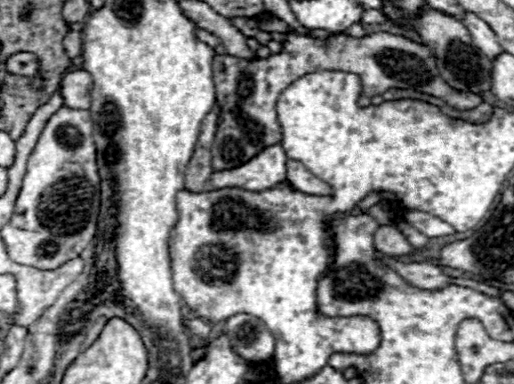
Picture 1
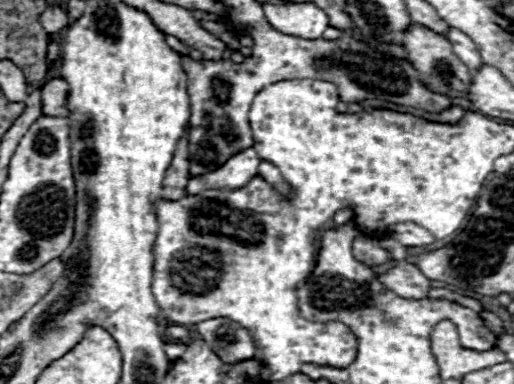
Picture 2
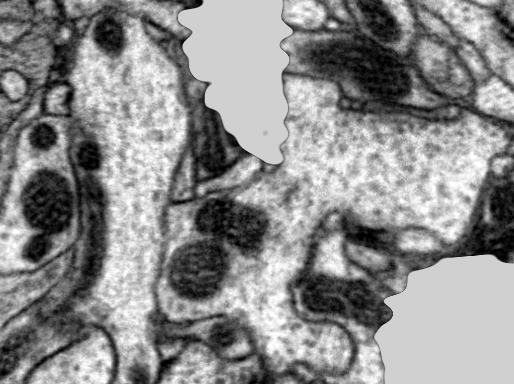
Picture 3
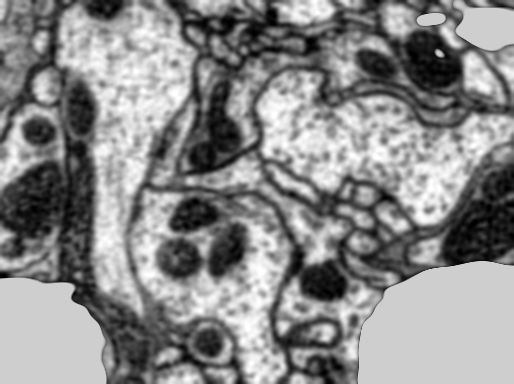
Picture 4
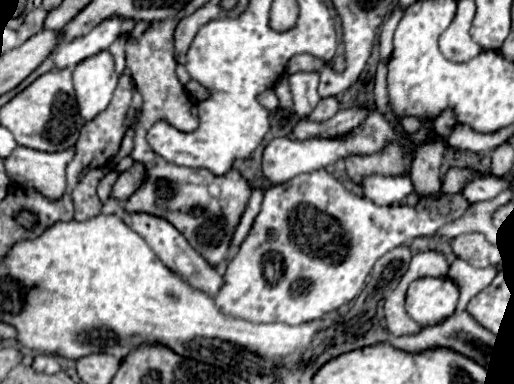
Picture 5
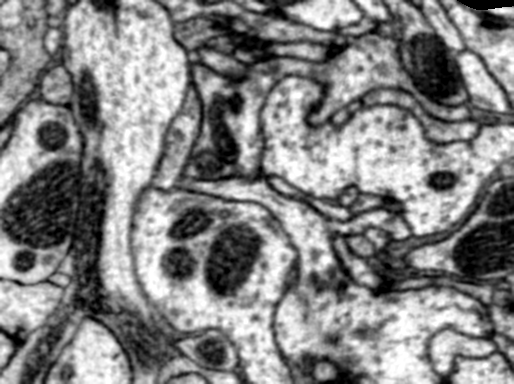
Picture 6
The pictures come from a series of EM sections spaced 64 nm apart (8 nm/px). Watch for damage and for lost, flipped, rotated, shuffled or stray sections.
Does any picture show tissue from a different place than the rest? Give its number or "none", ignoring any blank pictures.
none

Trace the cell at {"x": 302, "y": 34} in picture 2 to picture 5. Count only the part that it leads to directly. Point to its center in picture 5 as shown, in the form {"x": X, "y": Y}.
{"x": 96, "y": 78}

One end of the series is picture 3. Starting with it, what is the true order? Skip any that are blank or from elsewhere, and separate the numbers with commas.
3, 2, 1, 4, 6, 5

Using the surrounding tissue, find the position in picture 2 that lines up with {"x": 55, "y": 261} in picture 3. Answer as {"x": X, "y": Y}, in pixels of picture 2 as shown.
{"x": 50, "y": 264}

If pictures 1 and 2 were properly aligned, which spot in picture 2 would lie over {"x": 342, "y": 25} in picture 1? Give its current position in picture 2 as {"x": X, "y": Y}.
{"x": 318, "y": 31}

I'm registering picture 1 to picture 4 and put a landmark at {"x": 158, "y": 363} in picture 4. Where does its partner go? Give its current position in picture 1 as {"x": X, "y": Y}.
{"x": 191, "y": 361}

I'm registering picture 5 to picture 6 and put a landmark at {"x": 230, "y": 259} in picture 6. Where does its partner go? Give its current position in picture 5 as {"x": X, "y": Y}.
{"x": 319, "y": 235}

